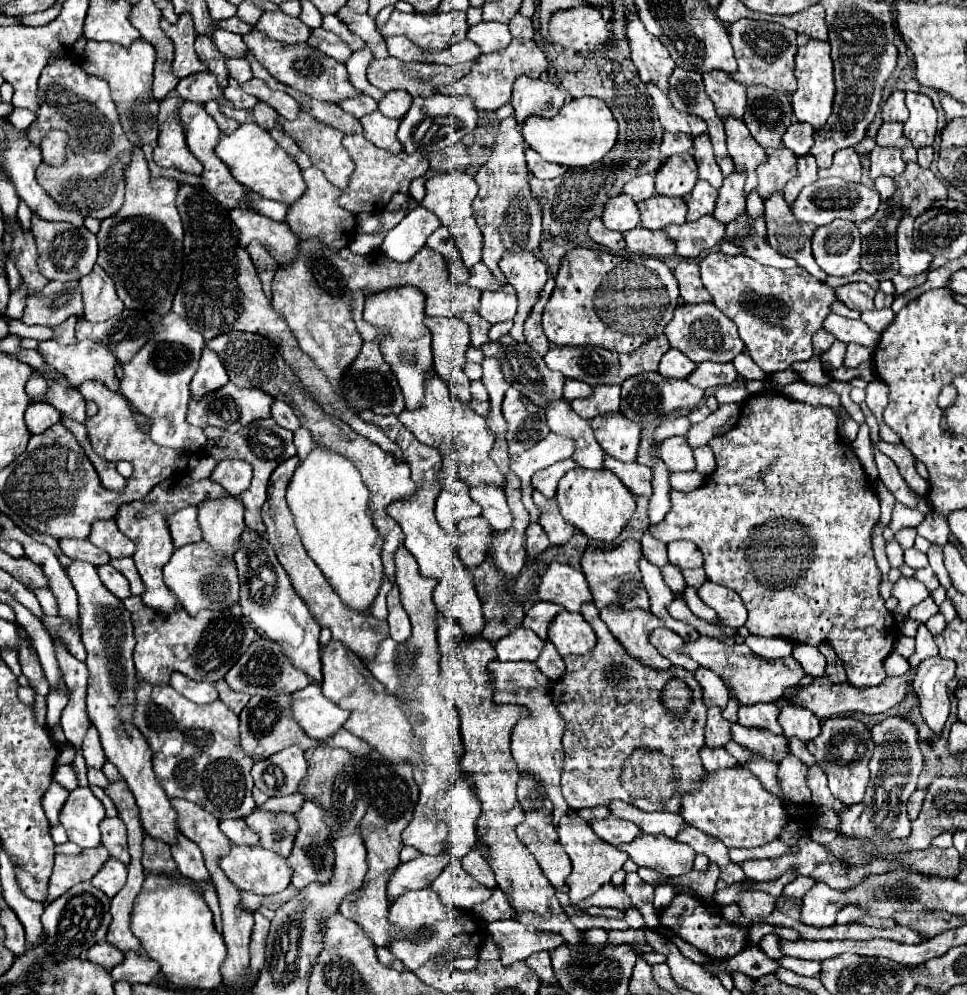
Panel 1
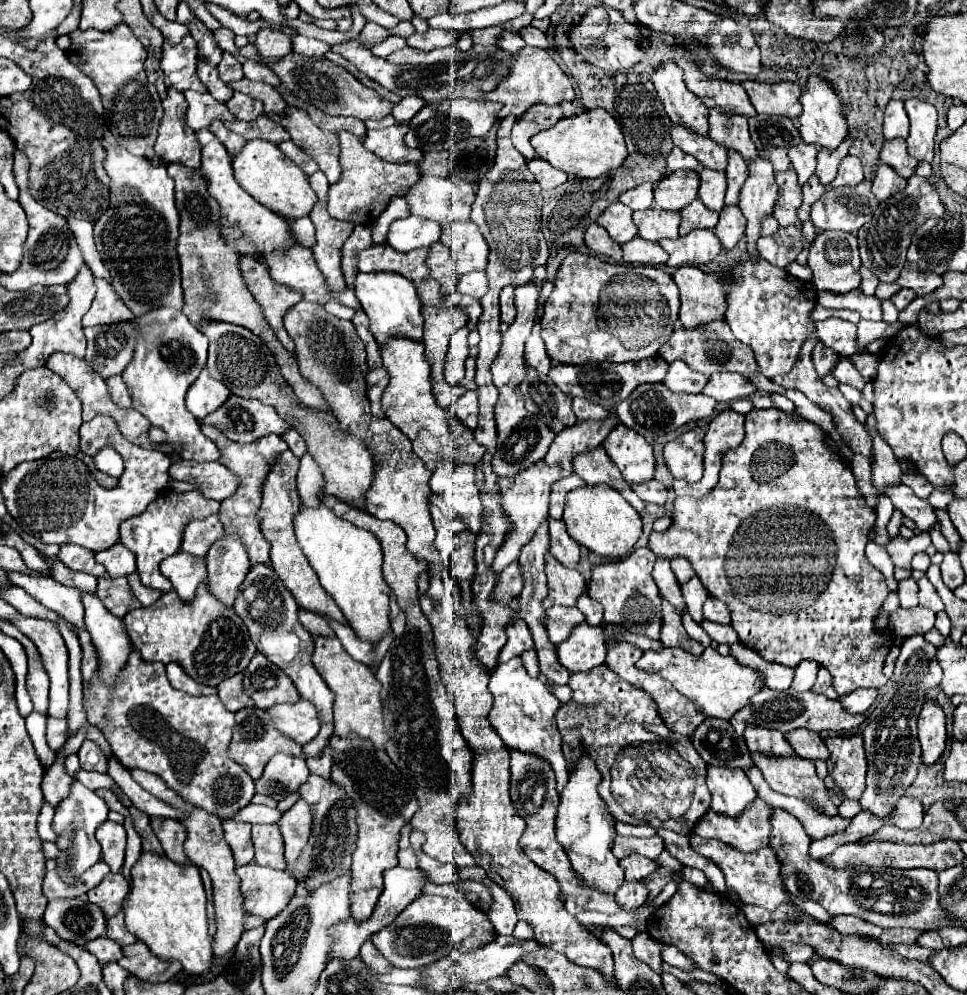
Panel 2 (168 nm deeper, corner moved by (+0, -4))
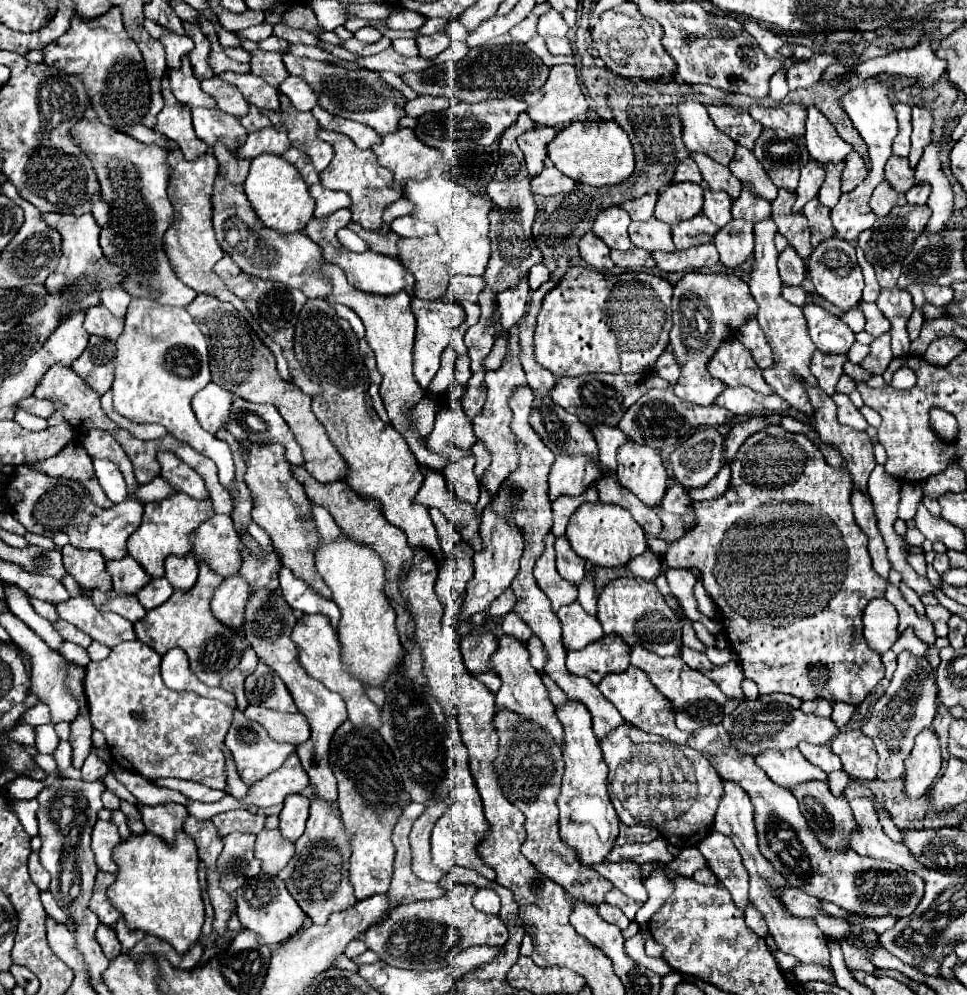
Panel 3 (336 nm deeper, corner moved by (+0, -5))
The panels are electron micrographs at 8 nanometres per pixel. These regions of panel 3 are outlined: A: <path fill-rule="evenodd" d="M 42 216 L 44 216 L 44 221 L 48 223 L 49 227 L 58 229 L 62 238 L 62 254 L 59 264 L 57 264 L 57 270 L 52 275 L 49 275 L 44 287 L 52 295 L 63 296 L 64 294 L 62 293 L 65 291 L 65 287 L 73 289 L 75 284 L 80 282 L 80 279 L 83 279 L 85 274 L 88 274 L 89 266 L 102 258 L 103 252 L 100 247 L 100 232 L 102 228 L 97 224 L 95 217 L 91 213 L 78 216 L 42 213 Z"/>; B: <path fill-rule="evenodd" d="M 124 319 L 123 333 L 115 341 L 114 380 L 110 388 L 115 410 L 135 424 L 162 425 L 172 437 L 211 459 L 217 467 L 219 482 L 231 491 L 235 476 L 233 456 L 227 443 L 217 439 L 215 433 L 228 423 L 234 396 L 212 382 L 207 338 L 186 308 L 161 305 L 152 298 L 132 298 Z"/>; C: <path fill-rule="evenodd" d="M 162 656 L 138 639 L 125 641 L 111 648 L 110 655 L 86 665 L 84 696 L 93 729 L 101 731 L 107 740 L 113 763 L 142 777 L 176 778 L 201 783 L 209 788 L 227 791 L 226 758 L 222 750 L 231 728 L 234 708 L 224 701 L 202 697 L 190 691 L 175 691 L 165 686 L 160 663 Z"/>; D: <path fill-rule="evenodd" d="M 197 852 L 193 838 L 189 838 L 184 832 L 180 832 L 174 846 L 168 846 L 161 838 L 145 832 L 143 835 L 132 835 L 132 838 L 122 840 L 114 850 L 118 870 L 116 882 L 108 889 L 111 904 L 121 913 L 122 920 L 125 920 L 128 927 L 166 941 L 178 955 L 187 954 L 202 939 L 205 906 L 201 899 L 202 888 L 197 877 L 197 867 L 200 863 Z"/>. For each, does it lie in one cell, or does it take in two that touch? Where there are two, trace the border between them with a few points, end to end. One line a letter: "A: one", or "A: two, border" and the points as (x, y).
A: one
B: two, border (211, 382), (209, 381), (191, 398), (190, 405), (198, 422), (206, 430), (214, 434)
C: one
D: one

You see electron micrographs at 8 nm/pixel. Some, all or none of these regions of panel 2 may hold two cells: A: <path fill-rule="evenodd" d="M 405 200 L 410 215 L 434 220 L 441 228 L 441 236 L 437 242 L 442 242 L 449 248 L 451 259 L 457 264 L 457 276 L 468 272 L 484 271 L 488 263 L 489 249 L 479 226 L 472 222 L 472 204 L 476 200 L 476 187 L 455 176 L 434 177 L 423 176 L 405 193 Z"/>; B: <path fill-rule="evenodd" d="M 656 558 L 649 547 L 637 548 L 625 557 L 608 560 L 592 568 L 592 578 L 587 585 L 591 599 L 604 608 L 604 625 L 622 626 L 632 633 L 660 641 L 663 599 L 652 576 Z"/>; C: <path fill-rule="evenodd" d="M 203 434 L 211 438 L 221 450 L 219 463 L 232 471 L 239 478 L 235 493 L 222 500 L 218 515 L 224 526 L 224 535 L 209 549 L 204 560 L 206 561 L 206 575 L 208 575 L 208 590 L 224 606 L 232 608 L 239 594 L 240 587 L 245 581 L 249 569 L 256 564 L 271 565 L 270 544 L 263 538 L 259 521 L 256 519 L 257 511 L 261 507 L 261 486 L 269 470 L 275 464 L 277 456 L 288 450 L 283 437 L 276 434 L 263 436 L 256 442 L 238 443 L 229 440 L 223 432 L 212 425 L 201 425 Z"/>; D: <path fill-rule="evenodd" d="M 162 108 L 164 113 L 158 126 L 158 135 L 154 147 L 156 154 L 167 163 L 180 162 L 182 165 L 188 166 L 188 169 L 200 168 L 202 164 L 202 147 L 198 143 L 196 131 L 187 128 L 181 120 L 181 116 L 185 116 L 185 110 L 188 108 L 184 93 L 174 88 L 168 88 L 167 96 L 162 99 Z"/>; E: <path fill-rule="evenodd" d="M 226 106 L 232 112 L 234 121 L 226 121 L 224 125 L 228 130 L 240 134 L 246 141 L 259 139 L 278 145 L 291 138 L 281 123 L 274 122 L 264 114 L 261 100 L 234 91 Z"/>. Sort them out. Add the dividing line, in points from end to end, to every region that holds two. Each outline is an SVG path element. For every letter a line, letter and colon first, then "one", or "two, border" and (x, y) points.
A: one
B: one
C: two, border (224, 533), (234, 534), (240, 540), (252, 565)
D: one
E: two, border (263, 114), (261, 113), (250, 121), (234, 119)

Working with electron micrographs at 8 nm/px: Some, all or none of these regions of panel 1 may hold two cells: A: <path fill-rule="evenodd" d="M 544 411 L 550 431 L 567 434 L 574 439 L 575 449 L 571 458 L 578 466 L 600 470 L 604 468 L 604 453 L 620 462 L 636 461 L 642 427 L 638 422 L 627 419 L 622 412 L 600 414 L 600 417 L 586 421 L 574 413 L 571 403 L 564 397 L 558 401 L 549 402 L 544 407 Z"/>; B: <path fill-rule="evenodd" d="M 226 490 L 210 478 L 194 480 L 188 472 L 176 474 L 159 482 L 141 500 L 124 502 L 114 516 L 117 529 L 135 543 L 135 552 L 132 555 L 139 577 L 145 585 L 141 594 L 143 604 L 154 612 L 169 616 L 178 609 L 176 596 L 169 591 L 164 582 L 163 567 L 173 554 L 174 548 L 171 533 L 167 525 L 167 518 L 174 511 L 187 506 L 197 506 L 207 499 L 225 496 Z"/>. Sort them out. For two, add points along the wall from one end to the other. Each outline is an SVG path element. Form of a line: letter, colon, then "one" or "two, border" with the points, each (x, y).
A: two, border (590, 421), (589, 425), (594, 437), (604, 452)
B: one

